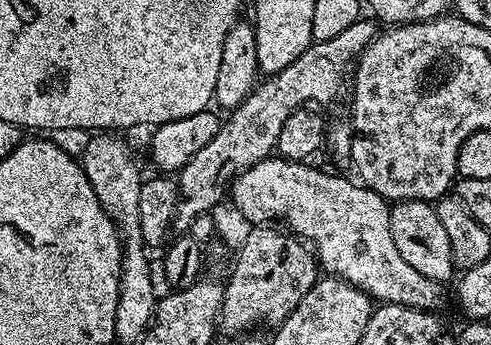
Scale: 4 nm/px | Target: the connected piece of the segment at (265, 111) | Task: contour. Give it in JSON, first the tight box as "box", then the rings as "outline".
{"box":[171,20,379,235],"outline":[[[360,20],[351,24],[334,39],[314,41],[283,71],[270,75],[255,85],[250,94],[231,110],[228,115],[230,118],[226,117],[222,121],[219,132],[215,132],[215,136],[211,136],[211,140],[207,140],[207,144],[203,144],[199,152],[192,154],[189,163],[176,175],[180,200],[176,204],[171,227],[176,235],[186,233],[197,216],[210,213],[217,205],[224,203],[227,187],[237,175],[276,151],[279,132],[283,132],[287,116],[314,104],[318,107],[329,106],[340,96],[341,89],[344,86],[346,89],[347,86],[345,70],[354,69],[361,53],[373,43],[379,33],[378,23],[368,21]]]}

